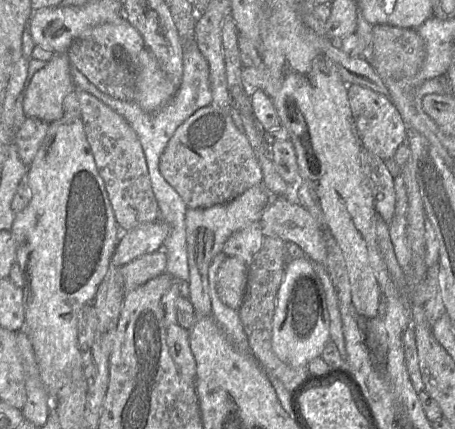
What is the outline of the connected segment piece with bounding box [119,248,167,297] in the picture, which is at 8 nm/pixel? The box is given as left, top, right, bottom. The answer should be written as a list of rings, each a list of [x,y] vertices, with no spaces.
[[[161,248],[119,268],[123,277],[123,297],[125,293],[166,272],[166,265],[166,253]]]

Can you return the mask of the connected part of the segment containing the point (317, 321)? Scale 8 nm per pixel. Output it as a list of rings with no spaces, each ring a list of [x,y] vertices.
[[[308,257],[290,259],[284,269],[283,280],[279,286],[272,318],[272,350],[284,363],[292,367],[307,367],[309,362],[321,356],[330,339],[330,319],[321,279],[315,272]]]

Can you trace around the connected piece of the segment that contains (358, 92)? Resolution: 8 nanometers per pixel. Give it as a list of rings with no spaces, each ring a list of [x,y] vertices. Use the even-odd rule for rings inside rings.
[[[348,84],[346,89],[349,107],[361,147],[383,161],[393,158],[397,147],[406,142],[406,128],[391,100],[358,84]]]

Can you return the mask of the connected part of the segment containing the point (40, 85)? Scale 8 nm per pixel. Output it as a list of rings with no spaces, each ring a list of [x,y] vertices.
[[[67,52],[55,53],[46,66],[36,72],[23,101],[27,117],[51,123],[64,117],[64,98],[75,91]]]

